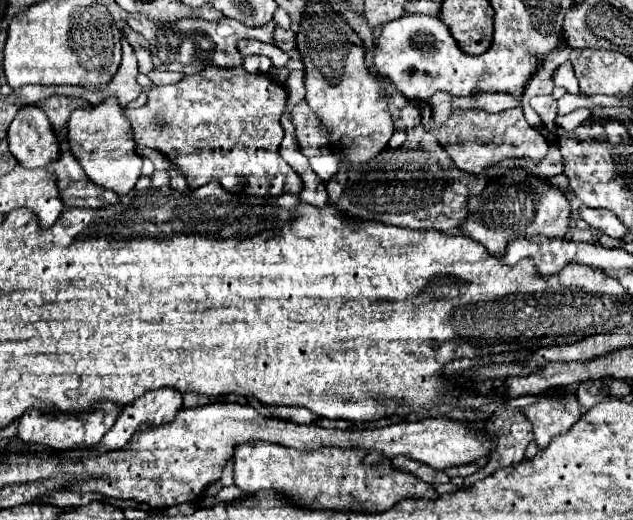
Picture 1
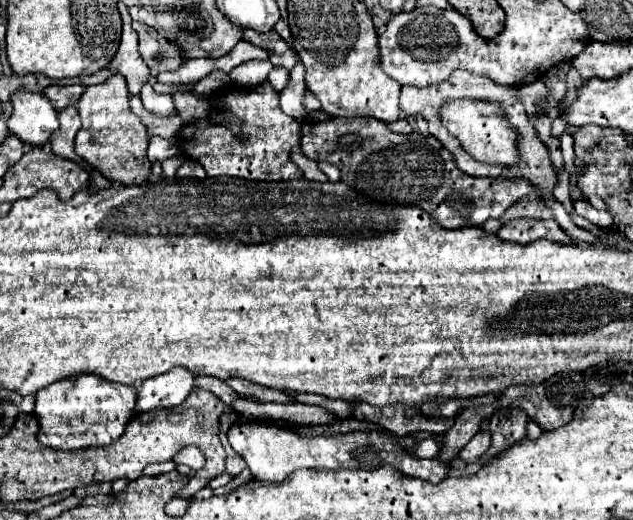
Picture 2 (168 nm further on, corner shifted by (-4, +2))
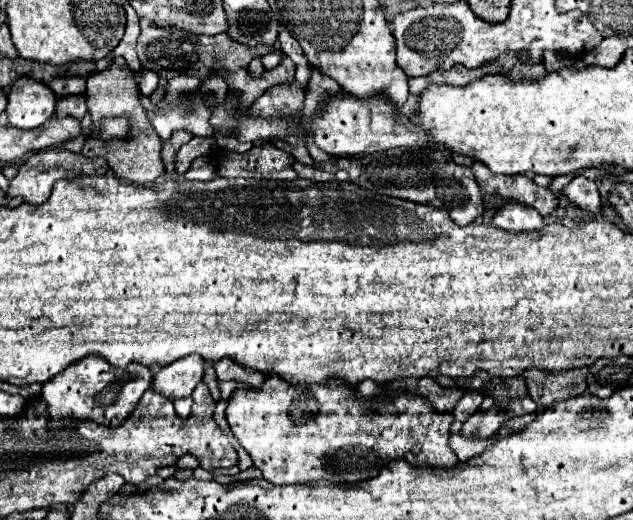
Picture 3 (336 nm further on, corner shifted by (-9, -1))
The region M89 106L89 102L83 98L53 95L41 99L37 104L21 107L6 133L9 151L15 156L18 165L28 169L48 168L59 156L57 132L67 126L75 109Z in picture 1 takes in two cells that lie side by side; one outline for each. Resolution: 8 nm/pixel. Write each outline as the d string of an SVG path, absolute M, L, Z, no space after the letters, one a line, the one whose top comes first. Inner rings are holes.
M60 95L41 99L36 105L43 109L44 114L47 114L48 122L51 122L51 126L57 131L67 126L70 115L75 109L90 106L86 99Z
M34 104L19 109L7 128L6 140L18 165L48 168L59 156L57 132L43 109Z

